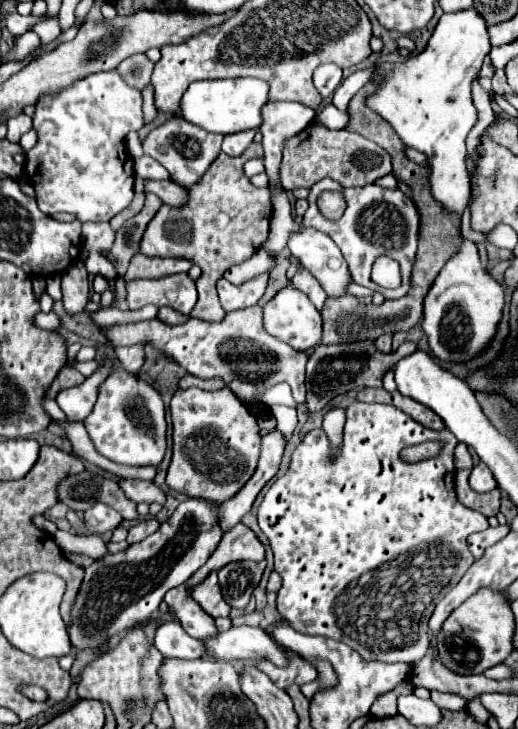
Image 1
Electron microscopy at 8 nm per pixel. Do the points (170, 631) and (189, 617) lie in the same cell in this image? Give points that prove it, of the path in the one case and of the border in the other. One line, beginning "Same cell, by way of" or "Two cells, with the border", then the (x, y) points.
Two cells, with the border (170, 615), (177, 617), (179, 624), (182, 624), (184, 631), (187, 631), (190, 637), (201, 640)

